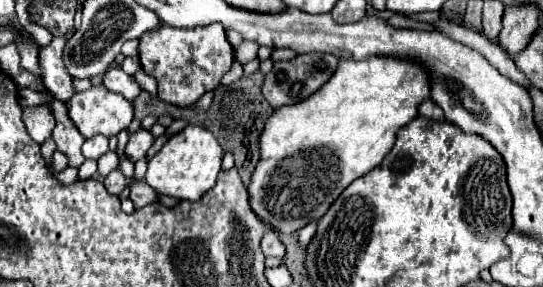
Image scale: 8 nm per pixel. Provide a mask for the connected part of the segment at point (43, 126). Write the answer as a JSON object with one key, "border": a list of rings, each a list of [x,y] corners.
{"border":[[[42,103],[36,107],[24,107],[24,125],[30,133],[30,137],[36,143],[44,143],[44,139],[48,139],[52,135],[52,129],[56,125],[54,121],[54,113],[50,113],[50,105]]]}

